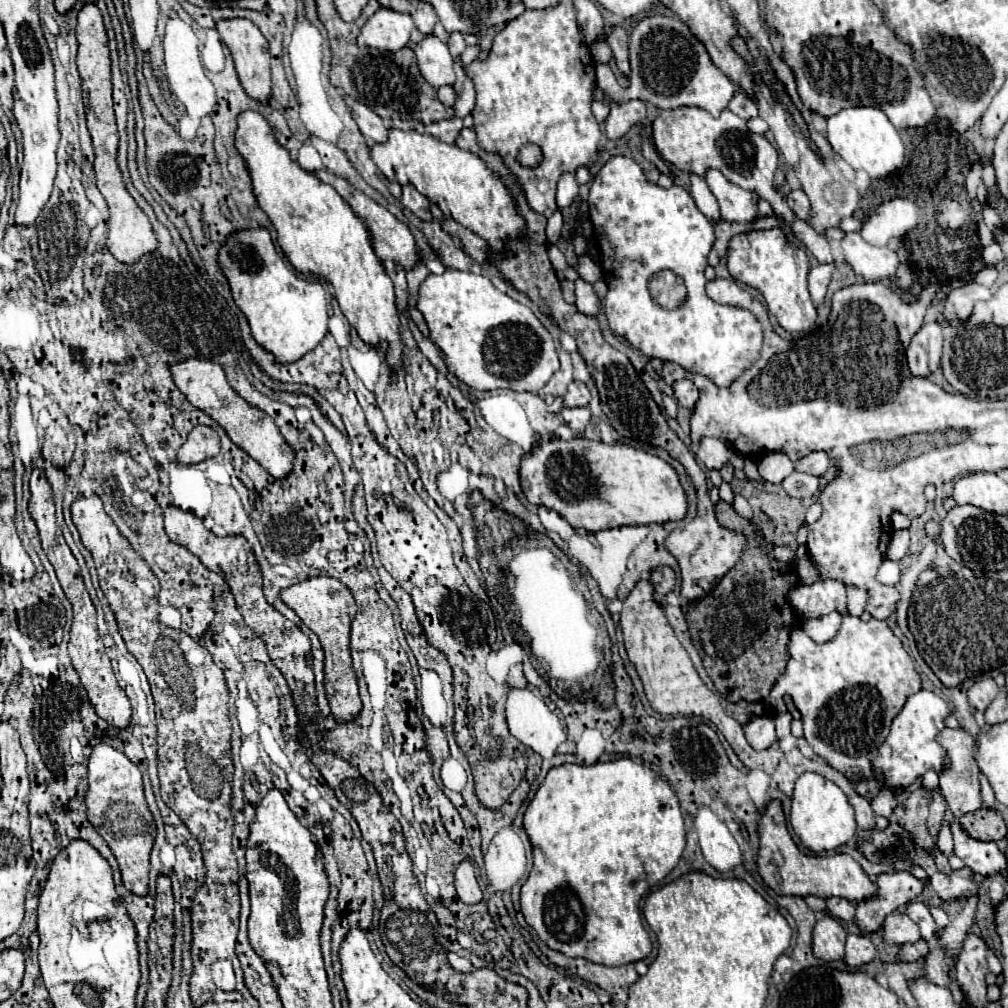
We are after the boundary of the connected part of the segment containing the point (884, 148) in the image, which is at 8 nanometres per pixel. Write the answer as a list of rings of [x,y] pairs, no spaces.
[[[850,108],[840,110],[828,118],[828,142],[832,150],[842,156],[854,170],[866,170],[870,178],[888,178],[904,164],[904,144],[890,124],[886,114],[878,108]]]

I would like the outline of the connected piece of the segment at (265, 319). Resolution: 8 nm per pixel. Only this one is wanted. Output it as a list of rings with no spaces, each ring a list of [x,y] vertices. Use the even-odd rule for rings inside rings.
[[[266,228],[236,230],[226,238],[218,250],[218,266],[230,284],[234,304],[244,312],[254,340],[274,356],[276,364],[294,364],[312,352],[328,334],[328,302],[324,288],[318,282],[304,280],[296,272],[290,272],[272,244],[272,236]]]

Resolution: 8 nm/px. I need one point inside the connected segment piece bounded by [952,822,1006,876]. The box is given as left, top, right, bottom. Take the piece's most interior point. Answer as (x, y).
(985, 858)

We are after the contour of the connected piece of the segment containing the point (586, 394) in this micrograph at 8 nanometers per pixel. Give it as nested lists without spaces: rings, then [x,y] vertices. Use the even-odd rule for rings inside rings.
[[[572,382],[568,386],[568,392],[564,396],[564,406],[574,408],[574,406],[588,406],[590,402],[590,390],[582,382]]]

